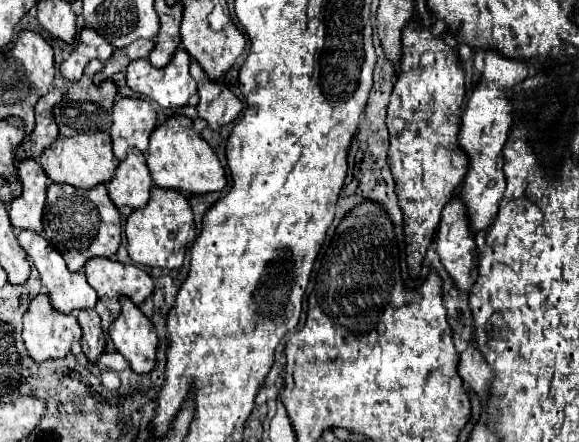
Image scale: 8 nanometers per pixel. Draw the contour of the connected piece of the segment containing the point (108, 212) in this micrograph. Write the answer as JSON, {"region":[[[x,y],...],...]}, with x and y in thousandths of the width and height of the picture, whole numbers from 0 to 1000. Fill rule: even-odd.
{"region":[[[90,414],[83,423],[83,459],[76,473],[76,536],[97,559],[117,595],[117,609],[135,618],[159,581],[190,581],[204,568],[211,545],[207,482],[190,455],[183,423],[159,432],[131,432],[124,423]]]}

